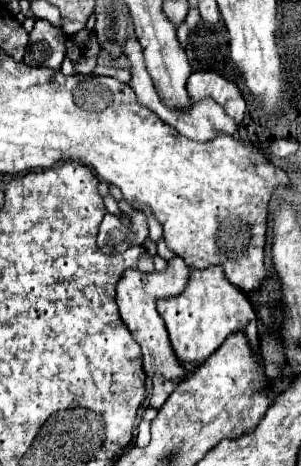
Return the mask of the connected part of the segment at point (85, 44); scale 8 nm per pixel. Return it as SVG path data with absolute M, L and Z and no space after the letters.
M82 29L76 35L68 37L68 51L66 57L72 61L76 73L92 73L96 67L96 57L100 53L98 41L94 31Z

